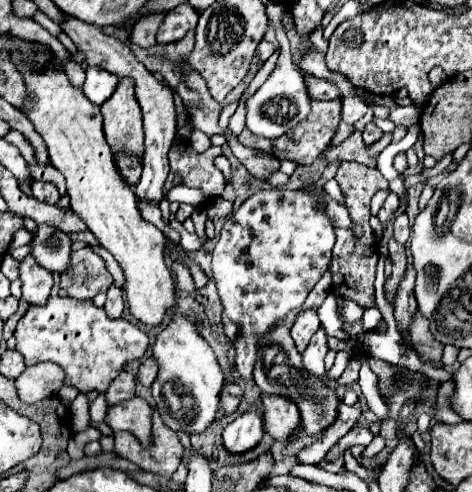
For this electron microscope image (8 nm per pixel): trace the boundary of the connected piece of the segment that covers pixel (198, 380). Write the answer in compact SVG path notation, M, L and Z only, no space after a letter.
M174 312L168 328L158 334L152 356L160 366L160 374L152 384L152 394L164 424L186 434L202 432L216 418L218 394L224 384L224 374L212 348L198 334L196 324L188 316Z

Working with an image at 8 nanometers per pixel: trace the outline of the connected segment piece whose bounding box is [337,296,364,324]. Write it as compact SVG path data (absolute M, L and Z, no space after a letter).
M337 296L337 303L342 300L344 300L342 312L346 322L352 324L360 320L364 313L364 309L351 300Z

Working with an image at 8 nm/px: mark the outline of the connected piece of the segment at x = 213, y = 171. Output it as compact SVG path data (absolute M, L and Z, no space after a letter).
M188 142L172 144L172 146L170 146L170 152L168 152L168 158L170 158L170 174L168 174L168 180L166 180L166 184L164 184L164 192L172 190L172 188L176 186L176 176L180 176L184 186L202 190L202 194L204 194L206 200L218 198L218 196L224 192L224 174L214 166L214 158L216 158L218 154L220 154L220 146L210 146L206 152L196 154Z

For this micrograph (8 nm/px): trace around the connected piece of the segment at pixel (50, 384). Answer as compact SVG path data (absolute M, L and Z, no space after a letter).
M52 362L28 366L16 380L18 396L26 404L34 404L46 396L58 394L64 384L64 370Z

